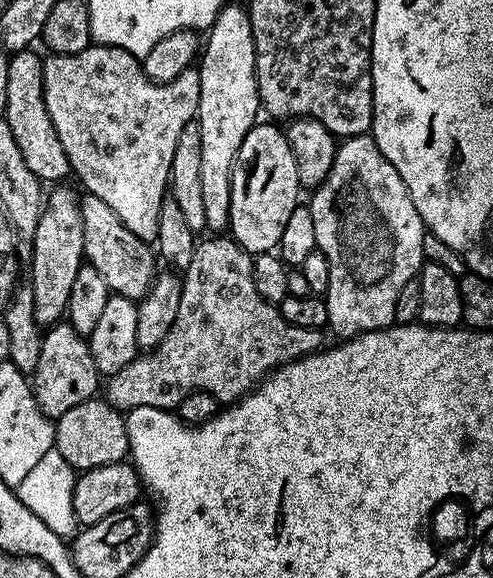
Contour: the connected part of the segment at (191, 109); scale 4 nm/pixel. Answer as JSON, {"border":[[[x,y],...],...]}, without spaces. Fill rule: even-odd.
{"border":[[[93,43],[88,48],[76,54],[55,55],[48,54],[43,57],[44,65],[44,101],[46,110],[50,114],[50,122],[54,122],[54,134],[58,134],[58,142],[62,142],[62,150],[66,150],[66,158],[71,175],[77,176],[84,183],[83,191],[90,196],[102,198],[114,214],[118,214],[118,222],[130,230],[138,238],[149,242],[155,241],[158,234],[158,214],[164,201],[168,187],[168,175],[170,174],[170,162],[174,162],[174,146],[178,146],[178,137],[182,135],[182,129],[187,124],[193,123],[197,119],[200,110],[200,70],[199,67],[193,66],[182,70],[178,78],[174,78],[168,84],[157,84],[144,73],[144,66],[141,61],[132,56],[126,50],[121,48],[111,48],[105,44]]]}

